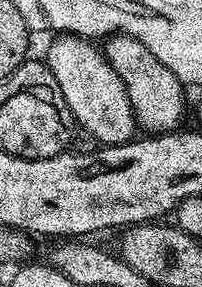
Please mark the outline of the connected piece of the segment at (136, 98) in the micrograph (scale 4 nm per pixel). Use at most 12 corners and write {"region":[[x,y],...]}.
{"region":[[118,33],[105,58],[138,126],[174,132],[186,86],[139,39]]}

